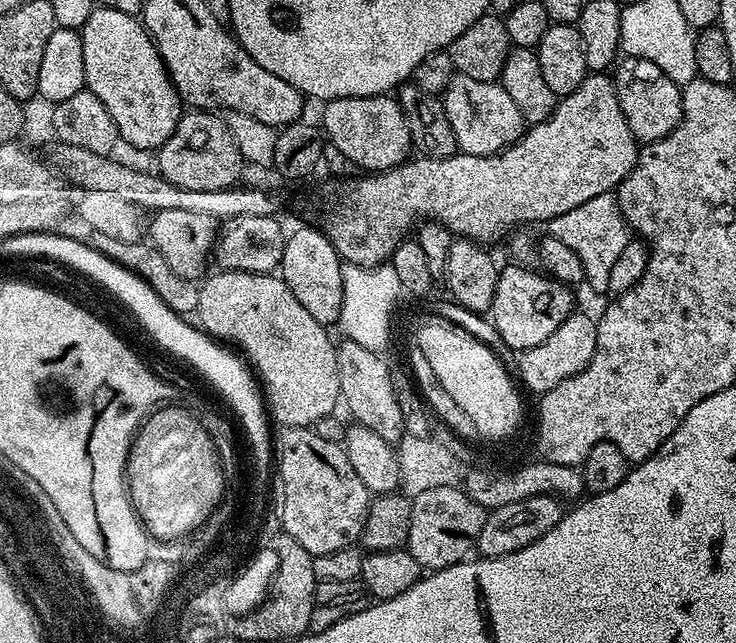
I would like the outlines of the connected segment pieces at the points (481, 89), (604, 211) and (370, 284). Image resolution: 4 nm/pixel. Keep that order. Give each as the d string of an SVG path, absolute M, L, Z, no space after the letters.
M456 74L444 89L442 99L446 118L450 118L450 130L454 130L457 149L471 156L489 156L501 152L526 131L522 113L499 82L478 82L475 78Z
M607 192L598 198L590 198L590 202L582 202L582 206L574 206L574 210L566 210L566 214L558 214L558 218L547 221L546 228L551 236L558 238L558 242L574 250L584 271L587 287L602 294L607 293L610 270L618 254L626 250L630 239L628 223L624 221L615 195Z
M385 262L375 268L358 267L353 264L344 264L342 270L342 311L336 323L337 330L343 339L357 342L358 346L365 346L371 352L383 353L390 342L390 328L392 326L392 314L398 302L399 296L403 295L401 282L395 273L391 263Z

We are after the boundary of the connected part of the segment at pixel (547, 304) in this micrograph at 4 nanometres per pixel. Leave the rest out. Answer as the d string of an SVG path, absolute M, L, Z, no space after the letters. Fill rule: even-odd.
M528 266L516 267L520 268L499 269L490 319L498 334L502 334L502 342L506 342L506 346L513 353L519 354L530 350L530 346L538 346L541 342L546 342L546 338L550 338L550 334L554 334L554 330L558 330L562 322L566 322L566 318L574 311L574 304L572 304L573 289L569 285L562 284L547 274L541 274L539 271L531 272L530 269L524 268Z

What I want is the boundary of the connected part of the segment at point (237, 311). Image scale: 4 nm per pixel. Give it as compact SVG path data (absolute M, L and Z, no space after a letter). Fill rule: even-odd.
M227 270L217 273L217 276L209 275L203 281L205 284L199 285L200 297L195 311L195 315L200 316L199 327L217 341L237 344L232 345L237 349L244 348L243 355L262 385L262 395L271 419L275 423L277 420L277 425L285 428L307 428L316 424L320 418L335 413L341 403L337 345L334 340L332 344L331 338L324 333L327 332L325 325L314 322L314 317L303 308L298 298L294 298L294 294L290 294L290 286L286 286L279 275Z

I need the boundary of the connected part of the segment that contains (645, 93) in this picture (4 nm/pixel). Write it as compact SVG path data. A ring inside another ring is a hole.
M624 58L615 65L614 83L618 102L622 106L622 114L626 114L626 122L641 145L653 144L655 140L666 138L680 125L682 118L682 88L675 84L654 62Z

